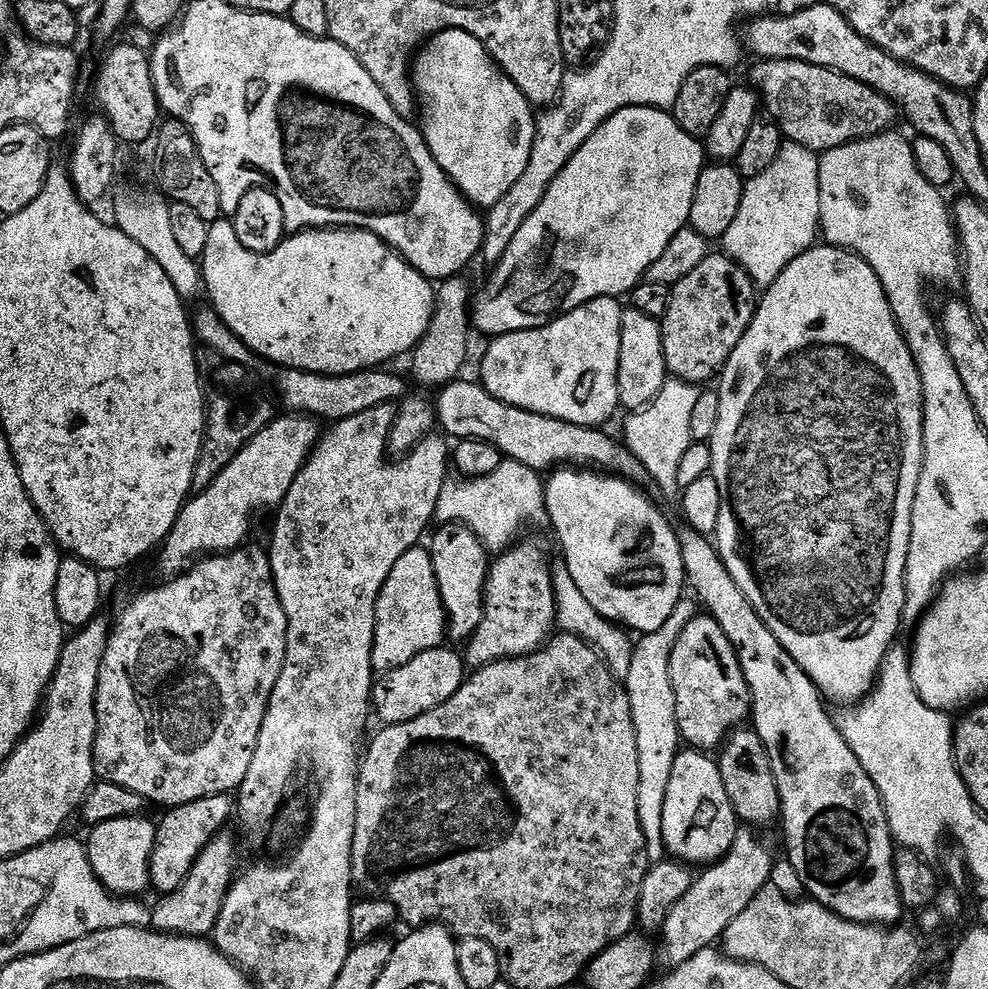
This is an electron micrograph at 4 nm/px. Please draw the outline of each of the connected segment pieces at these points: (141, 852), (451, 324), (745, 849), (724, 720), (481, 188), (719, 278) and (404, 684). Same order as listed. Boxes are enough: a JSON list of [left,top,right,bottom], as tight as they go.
[[86,814,157,898],[411,275,474,390],[658,830,774,970],[668,615,752,749],[410,28,536,210],[660,254,758,386],[371,646,466,725]]

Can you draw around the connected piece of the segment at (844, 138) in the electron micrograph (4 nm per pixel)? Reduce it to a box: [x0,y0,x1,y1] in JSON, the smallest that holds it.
[751,60,898,154]

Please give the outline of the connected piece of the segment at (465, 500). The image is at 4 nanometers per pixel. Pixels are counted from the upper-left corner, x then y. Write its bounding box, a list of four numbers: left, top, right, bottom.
[435,462,546,554]

